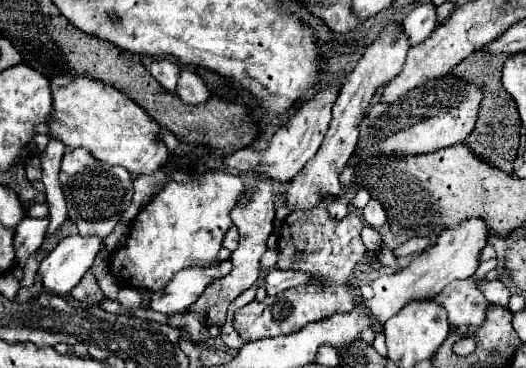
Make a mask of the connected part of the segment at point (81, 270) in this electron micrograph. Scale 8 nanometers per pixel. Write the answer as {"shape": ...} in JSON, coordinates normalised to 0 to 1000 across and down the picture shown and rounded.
{"shape":[[[129,641],[76,712],[72,750],[91,793],[129,799],[175,723],[190,679],[190,652]]]}

